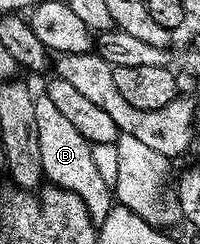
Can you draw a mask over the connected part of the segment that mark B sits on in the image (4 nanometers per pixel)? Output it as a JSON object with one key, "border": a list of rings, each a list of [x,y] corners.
{"border":[[[46,93],[36,94],[34,109],[44,178],[54,186],[76,192],[89,209],[90,219],[96,225],[103,223],[114,206],[115,198],[111,185],[98,172],[92,153],[93,145],[58,111]]]}

